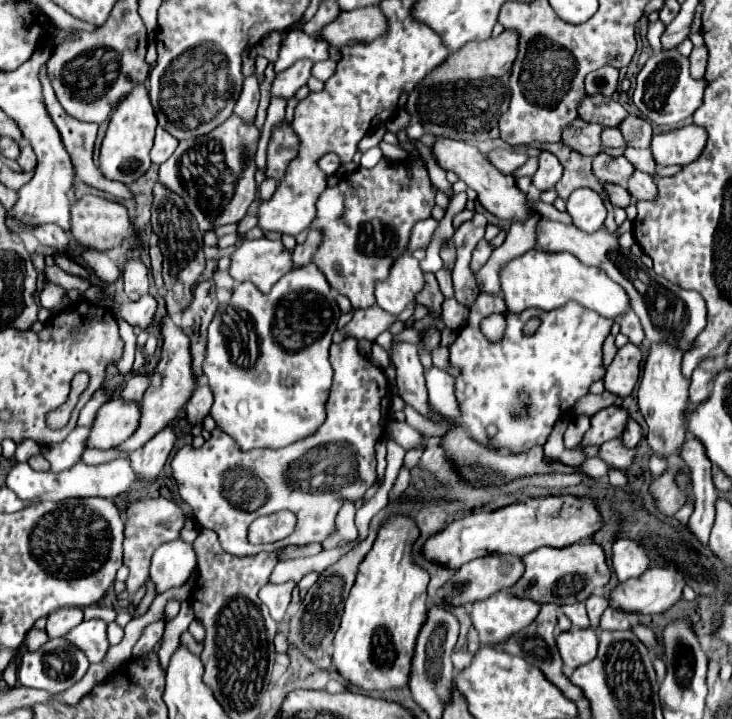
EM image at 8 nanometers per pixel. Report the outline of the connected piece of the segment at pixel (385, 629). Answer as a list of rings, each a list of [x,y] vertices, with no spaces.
[[[405,516],[389,518],[359,566],[357,580],[345,602],[341,626],[333,638],[333,666],[353,686],[363,690],[395,690],[409,684],[417,636],[427,620],[429,574],[411,560],[411,544],[419,530]]]

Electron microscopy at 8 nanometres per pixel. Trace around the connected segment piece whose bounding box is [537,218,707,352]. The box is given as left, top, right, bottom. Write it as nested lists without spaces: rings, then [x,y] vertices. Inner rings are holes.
[[[541,218],[541,222],[537,224],[537,248],[545,252],[567,250],[573,256],[577,256],[583,264],[597,266],[603,272],[607,272],[617,284],[625,288],[631,300],[631,310],[639,316],[645,338],[651,344],[669,340],[667,344],[675,344],[681,352],[687,352],[693,346],[699,332],[705,328],[707,316],[705,316],[705,302],[701,300],[701,296],[697,296],[697,292],[693,290],[679,288],[677,284],[665,280],[663,276],[657,276],[629,248],[621,248],[617,238],[605,228],[593,234],[585,234],[577,226],[565,226],[561,222]],[[671,340],[677,340],[677,342],[671,342]]]

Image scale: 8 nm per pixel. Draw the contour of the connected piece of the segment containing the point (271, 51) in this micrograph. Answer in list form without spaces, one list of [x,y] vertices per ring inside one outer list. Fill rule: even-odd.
[[[271,32],[257,44],[257,54],[265,56],[269,62],[275,62],[279,56],[279,48],[281,48],[281,36],[277,32]]]

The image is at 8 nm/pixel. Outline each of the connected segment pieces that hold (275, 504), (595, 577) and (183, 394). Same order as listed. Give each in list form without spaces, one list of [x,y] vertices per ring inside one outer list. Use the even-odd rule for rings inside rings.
[[[347,336],[341,344],[333,344],[329,360],[335,374],[325,402],[327,418],[313,436],[277,450],[253,448],[243,452],[227,432],[215,426],[211,438],[201,448],[185,444],[173,456],[171,470],[179,496],[193,508],[201,528],[217,532],[225,552],[233,556],[253,556],[289,544],[303,546],[323,542],[335,528],[335,514],[343,500],[355,502],[375,484],[375,442],[381,438],[387,422],[387,404],[381,404],[381,372],[359,354],[353,336]],[[263,478],[275,480],[275,486],[273,482],[269,486]],[[277,510],[291,510],[297,516],[297,526],[291,538],[267,546],[249,544],[249,524],[255,518]]]
[[[595,542],[571,544],[565,548],[537,548],[521,560],[525,564],[525,572],[511,588],[505,588],[505,592],[517,598],[529,598],[537,604],[553,602],[563,606],[585,602],[593,594],[593,590],[601,590],[611,578],[611,570],[607,568],[603,548]]]
[[[163,316],[159,320],[159,328],[161,328],[161,336],[163,336],[161,360],[159,360],[159,364],[155,368],[155,374],[151,376],[151,386],[145,390],[145,396],[139,400],[139,410],[141,410],[139,426],[133,432],[133,436],[129,436],[129,440],[125,440],[123,444],[117,446],[119,452],[133,452],[133,450],[141,448],[161,428],[173,424],[175,418],[179,416],[179,410],[185,408],[187,400],[191,398],[191,394],[193,394],[193,390],[197,386],[195,378],[193,378],[193,372],[191,372],[191,352],[189,352],[187,334],[169,316]]]

